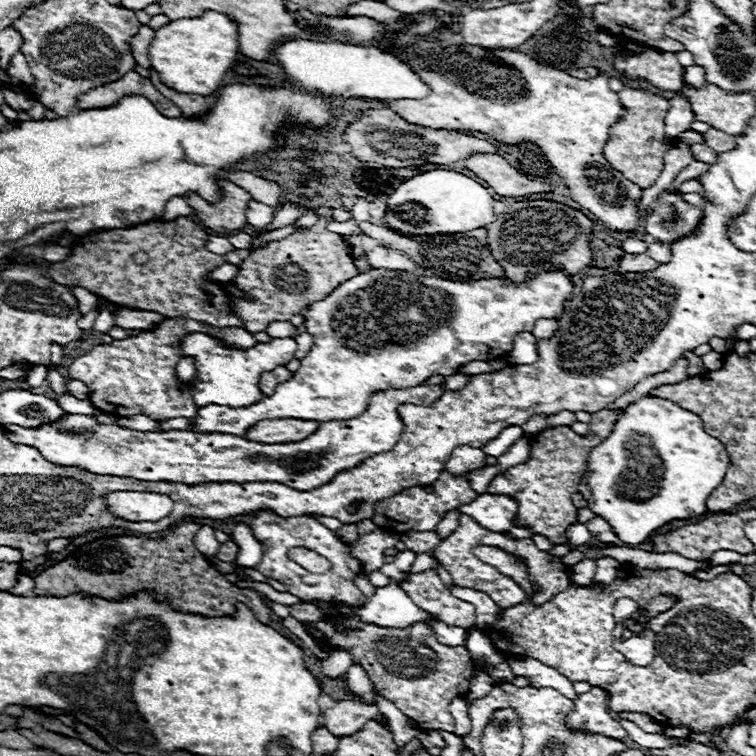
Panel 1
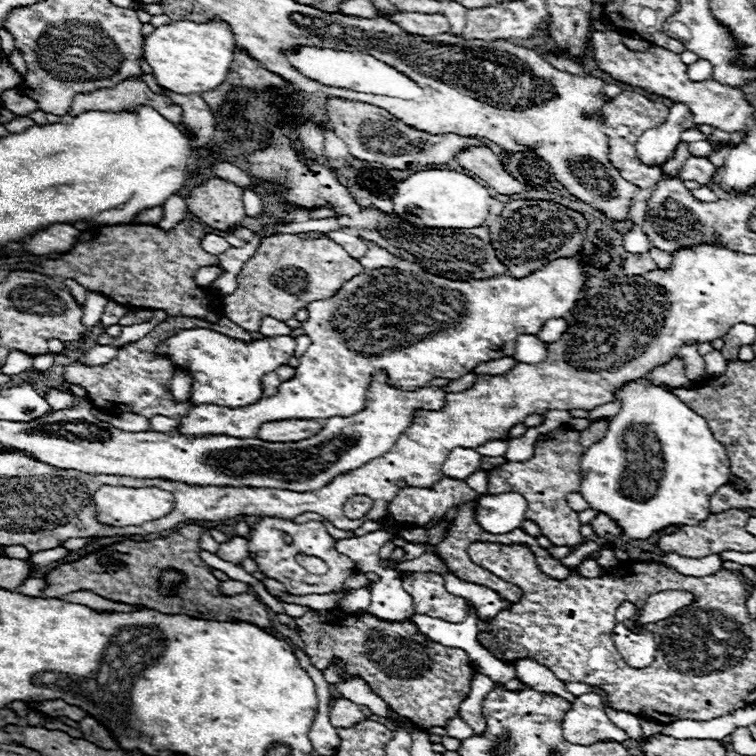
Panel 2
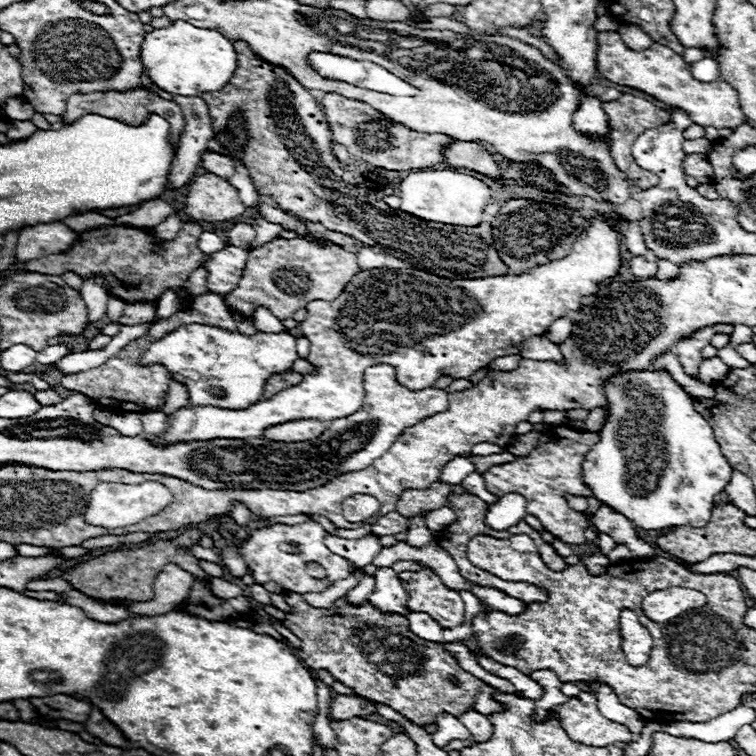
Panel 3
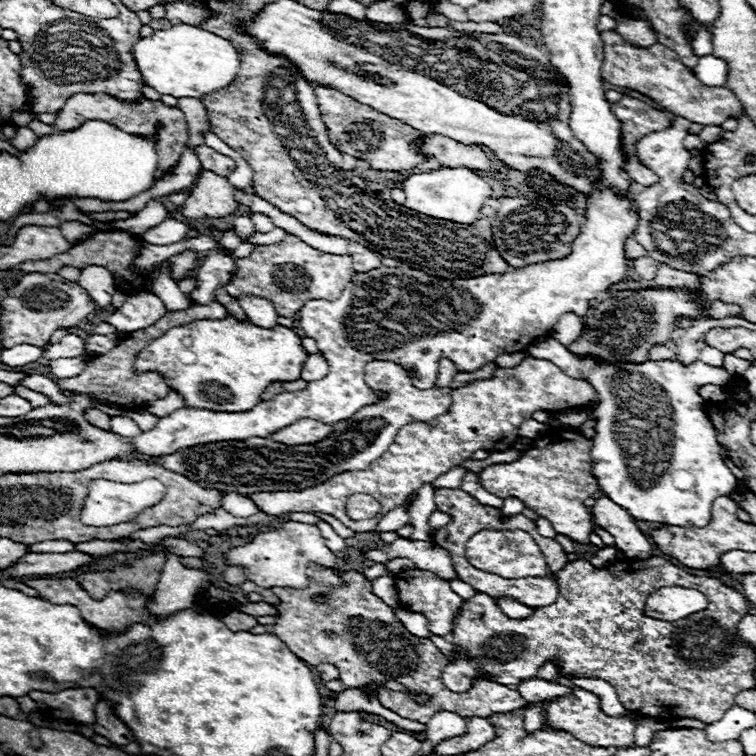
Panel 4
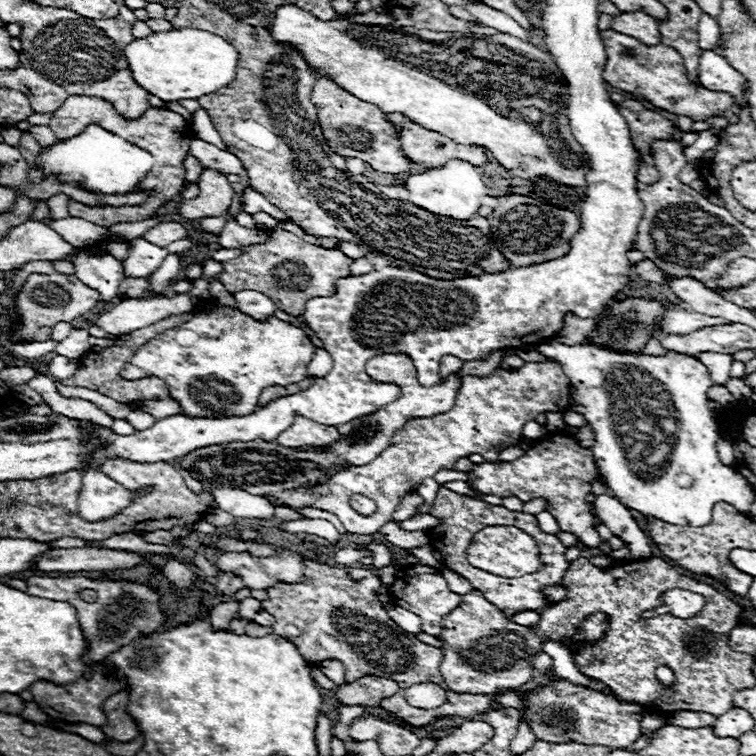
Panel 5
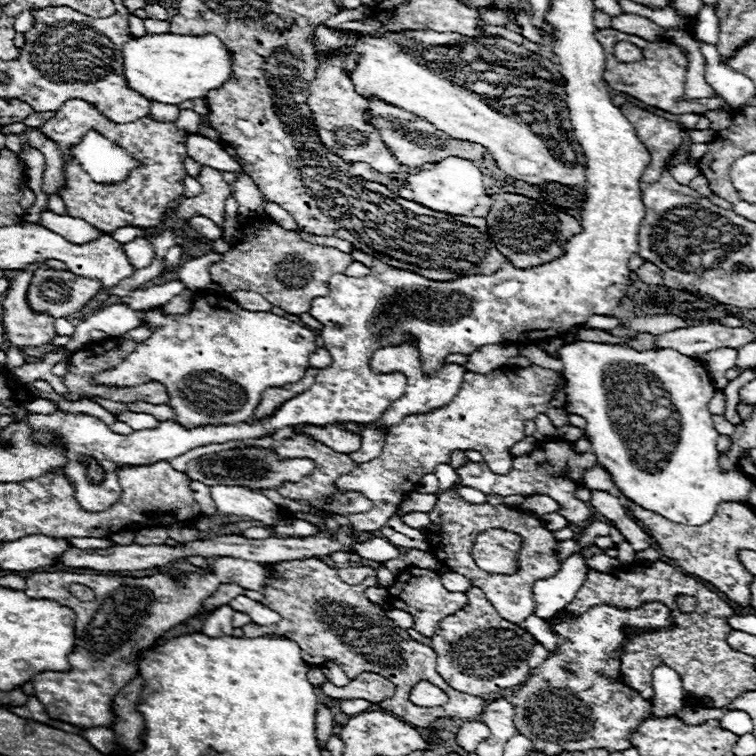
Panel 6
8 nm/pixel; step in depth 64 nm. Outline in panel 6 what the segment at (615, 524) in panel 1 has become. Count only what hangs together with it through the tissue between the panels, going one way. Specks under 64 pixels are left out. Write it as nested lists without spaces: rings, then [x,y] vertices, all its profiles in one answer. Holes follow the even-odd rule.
[[[574,342],[562,348],[562,362],[566,378],[566,410],[586,418],[588,426],[584,430],[598,464],[612,474],[618,490],[628,500],[672,522],[688,526],[710,522],[716,504],[724,500],[748,502],[748,492],[754,484],[740,472],[720,472],[716,450],[718,432],[708,410],[716,388],[696,358],[670,348],[638,352],[624,344]]]

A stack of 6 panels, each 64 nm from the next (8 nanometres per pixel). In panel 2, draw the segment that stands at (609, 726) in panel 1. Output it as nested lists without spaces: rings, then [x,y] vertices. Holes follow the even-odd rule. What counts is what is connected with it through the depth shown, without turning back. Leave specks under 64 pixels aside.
[[[584,694],[564,714],[564,738],[574,744],[596,744],[606,740],[626,742],[630,736],[608,720],[602,700],[596,700],[594,694]]]

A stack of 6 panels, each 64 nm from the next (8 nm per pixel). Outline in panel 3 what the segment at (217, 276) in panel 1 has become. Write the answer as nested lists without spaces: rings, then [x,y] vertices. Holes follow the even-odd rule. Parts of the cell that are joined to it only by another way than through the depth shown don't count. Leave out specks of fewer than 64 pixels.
[[[198,268],[194,274],[190,274],[190,278],[184,282],[184,292],[198,296],[206,292],[206,270]]]

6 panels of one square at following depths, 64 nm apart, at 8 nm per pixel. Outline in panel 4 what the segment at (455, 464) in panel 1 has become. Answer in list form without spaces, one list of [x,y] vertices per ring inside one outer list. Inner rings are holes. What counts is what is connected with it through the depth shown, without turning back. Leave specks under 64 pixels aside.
[[[459,465],[451,468],[446,474],[442,474],[434,480],[436,488],[451,488],[457,489],[461,487],[461,482],[464,474],[468,472],[465,468]]]

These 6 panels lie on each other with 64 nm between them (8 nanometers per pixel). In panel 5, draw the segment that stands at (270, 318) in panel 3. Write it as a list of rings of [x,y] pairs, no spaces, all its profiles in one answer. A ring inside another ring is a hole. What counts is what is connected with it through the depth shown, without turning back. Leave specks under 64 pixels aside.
[[[254,290],[234,292],[232,296],[236,300],[238,310],[242,310],[242,312],[246,312],[250,316],[258,316],[258,320],[262,320],[266,316],[272,316],[274,310],[276,310],[274,302],[268,296],[264,296],[260,292],[254,292]]]

